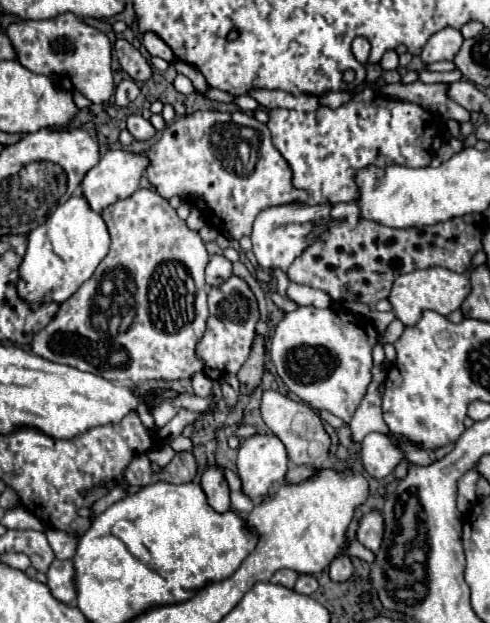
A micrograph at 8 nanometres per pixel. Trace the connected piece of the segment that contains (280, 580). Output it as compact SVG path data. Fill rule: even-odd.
M277 570L273 576L271 576L271 584L281 584L285 588L293 588L295 586L295 580L297 580L297 572L293 570Z

